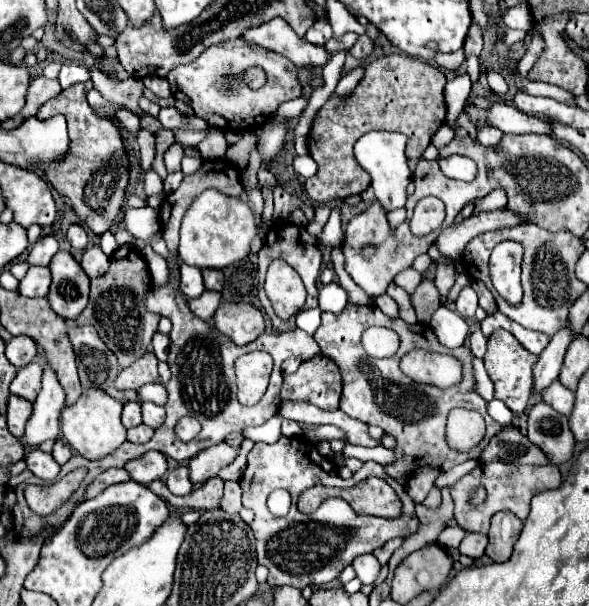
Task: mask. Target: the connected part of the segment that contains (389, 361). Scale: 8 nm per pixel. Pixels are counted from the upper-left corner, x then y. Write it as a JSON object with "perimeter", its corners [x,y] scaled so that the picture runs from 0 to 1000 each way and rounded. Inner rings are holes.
{"perimeter":[[[591,502],[577,515],[577,521],[560,518],[560,515],[547,518],[547,535],[533,551],[533,561],[543,568],[547,584],[557,587],[560,594],[567,594],[577,607],[581,630],[584,630],[577,677],[604,693],[645,703],[655,716],[672,723],[672,736],[666,743],[669,762],[655,766],[652,776],[659,785],[666,785],[679,799],[689,799],[693,785],[699,785],[710,772],[720,772],[720,769],[733,769],[744,776],[764,776],[774,766],[815,756],[815,749],[781,749],[757,733],[754,710],[757,710],[761,680],[767,673],[795,673],[795,677],[808,677],[822,686],[822,693],[825,693],[825,723],[818,726],[822,736],[829,736],[829,726],[835,726],[835,719],[842,719],[842,713],[859,706],[829,683],[829,663],[808,647],[808,627],[805,627],[805,607],[801,607],[805,587],[791,568],[784,568],[781,574],[774,574],[767,581],[767,587],[778,587],[778,594],[784,594],[784,601],[788,601],[788,624],[781,634],[774,634],[767,640],[754,644],[744,637],[710,634],[710,630],[696,627],[689,617],[683,617],[676,597],[689,581],[696,581],[703,574],[740,578],[740,581],[754,578],[754,571],[740,561],[740,551],[733,548],[733,541],[727,541],[720,535],[693,535],[679,525],[672,525],[672,528],[659,525],[635,502],[625,502],[625,505]],[[628,538],[655,538],[655,541],[666,541],[679,554],[679,574],[669,587],[649,591],[649,594],[621,587],[621,581],[615,578],[615,568],[611,568],[611,554]]]}

